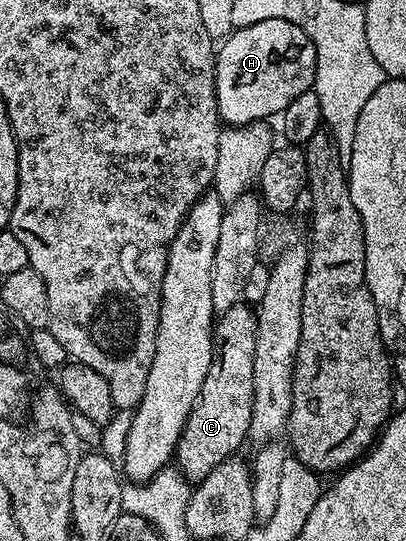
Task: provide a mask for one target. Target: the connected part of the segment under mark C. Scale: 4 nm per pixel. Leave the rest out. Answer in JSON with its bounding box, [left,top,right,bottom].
[175,303,257,482]

